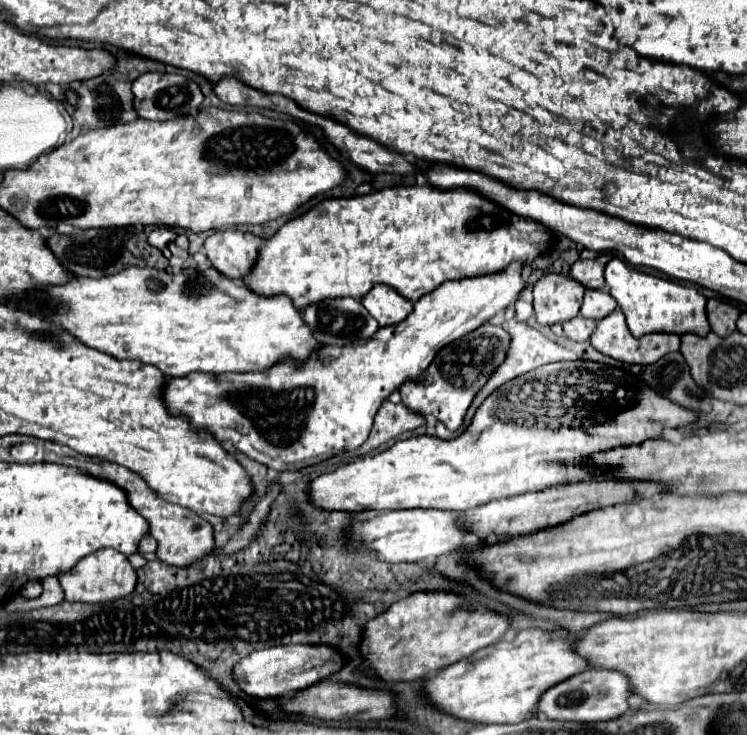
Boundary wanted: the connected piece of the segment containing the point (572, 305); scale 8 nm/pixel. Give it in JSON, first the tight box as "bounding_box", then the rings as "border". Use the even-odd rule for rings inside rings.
{"bounding_box":[533,272,585,326],"border":[[[549,272],[533,286],[533,308],[537,322],[553,326],[567,322],[579,314],[585,288],[565,274]]]}

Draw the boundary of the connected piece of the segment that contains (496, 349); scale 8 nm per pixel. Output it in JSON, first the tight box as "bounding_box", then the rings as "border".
{"bounding_box":[399,324,509,430],"border":[[[493,324],[479,326],[467,336],[445,346],[419,378],[407,380],[399,386],[403,404],[421,414],[433,414],[449,430],[457,430],[459,424],[463,422],[463,416],[473,396],[477,394],[481,384],[485,384],[489,372],[493,372],[493,368],[497,368],[497,364],[501,364],[501,360],[505,358],[507,346],[509,346],[509,334],[501,326]]]}

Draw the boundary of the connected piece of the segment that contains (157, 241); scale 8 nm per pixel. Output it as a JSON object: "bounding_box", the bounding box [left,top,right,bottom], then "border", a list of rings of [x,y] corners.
{"bounding_box":[149,228,177,248],"border":[[[153,228],[149,232],[149,244],[153,244],[155,248],[165,248],[175,238],[177,238],[177,234],[175,234],[173,228]]]}

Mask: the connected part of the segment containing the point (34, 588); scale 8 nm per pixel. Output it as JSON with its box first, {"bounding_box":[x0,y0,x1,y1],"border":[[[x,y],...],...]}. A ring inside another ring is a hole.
{"bounding_box":[21,580,43,598],"border":[[[31,580],[29,584],[25,584],[21,588],[21,596],[25,596],[25,598],[39,598],[41,592],[43,592],[43,586],[39,580]]]}

